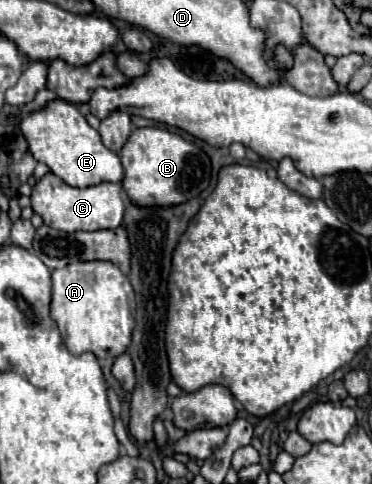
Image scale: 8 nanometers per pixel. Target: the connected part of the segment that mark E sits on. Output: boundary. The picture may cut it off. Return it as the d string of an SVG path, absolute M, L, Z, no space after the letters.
M59 98L49 102L45 108L27 114L21 120L19 130L25 136L33 158L47 164L49 170L69 186L87 188L99 182L121 182L123 178L119 156L103 146L99 132L87 124L83 114L71 102Z

